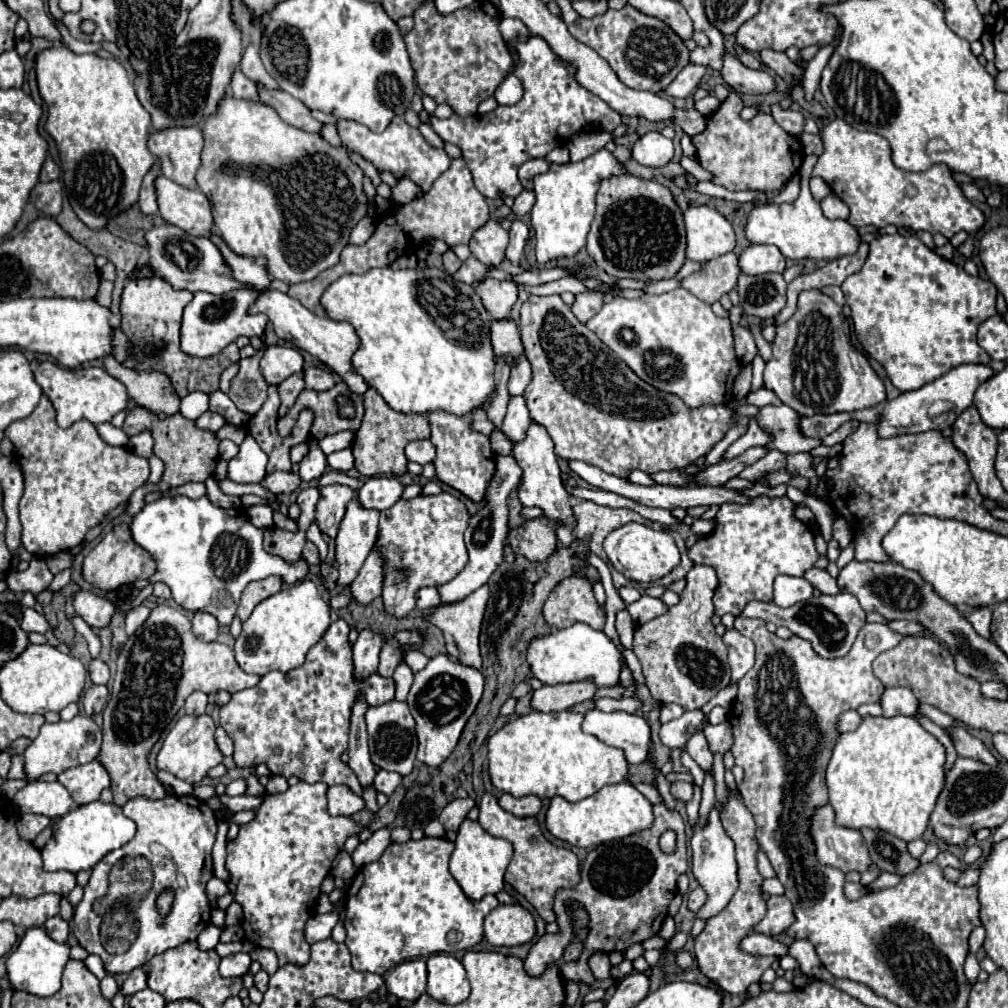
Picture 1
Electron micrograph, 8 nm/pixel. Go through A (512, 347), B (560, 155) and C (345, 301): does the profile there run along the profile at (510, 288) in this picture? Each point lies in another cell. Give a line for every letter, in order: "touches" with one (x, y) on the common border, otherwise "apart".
A: touches (501, 319)
B: apart
C: touches (482, 302)

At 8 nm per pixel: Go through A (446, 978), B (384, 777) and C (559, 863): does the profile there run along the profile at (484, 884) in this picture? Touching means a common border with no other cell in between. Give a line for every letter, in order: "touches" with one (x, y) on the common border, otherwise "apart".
A: apart
B: apart
C: touches (501, 838)

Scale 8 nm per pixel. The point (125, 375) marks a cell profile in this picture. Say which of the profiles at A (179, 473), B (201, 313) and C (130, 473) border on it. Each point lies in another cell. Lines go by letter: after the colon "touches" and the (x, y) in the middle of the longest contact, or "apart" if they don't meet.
A: touches (153, 411)
B: apart
C: apart

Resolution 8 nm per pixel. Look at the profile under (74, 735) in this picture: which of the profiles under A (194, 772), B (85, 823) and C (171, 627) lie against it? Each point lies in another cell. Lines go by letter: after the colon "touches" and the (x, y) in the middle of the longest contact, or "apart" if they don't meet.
A: apart
B: apart
C: touches (101, 741)

